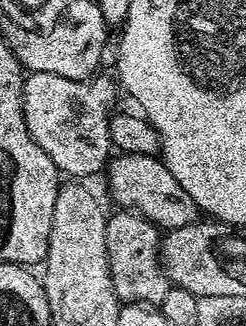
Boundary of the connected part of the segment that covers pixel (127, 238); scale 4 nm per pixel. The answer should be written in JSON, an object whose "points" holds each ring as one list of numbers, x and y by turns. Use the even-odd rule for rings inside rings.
{"points":[[115,211,112,212,107,218,107,226,105,227,105,247,107,248,107,254,109,255,109,271,111,272,111,278,113,279,113,291,118,295,120,302,134,303,137,305,146,305,148,307,162,306,165,295,173,287,171,282,167,280,167,273,163,269,163,262,159,260,159,247,161,244,161,230,159,226,155,225,149,219,145,219,142,213,134,211]]}

